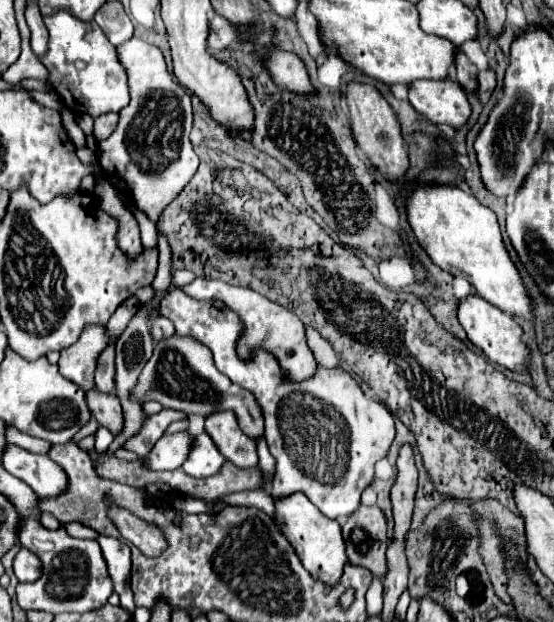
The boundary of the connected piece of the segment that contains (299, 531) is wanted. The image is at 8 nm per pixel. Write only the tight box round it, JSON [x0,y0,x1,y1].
[274,492,348,584]

